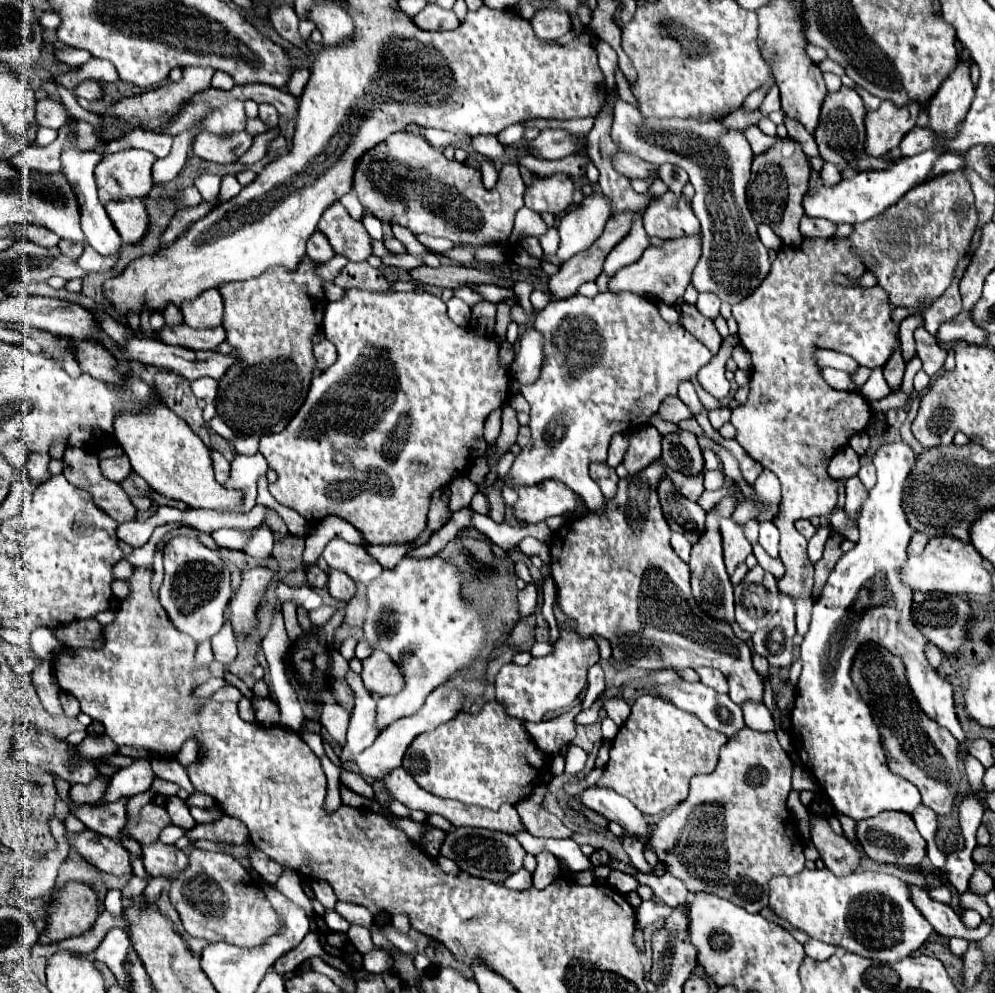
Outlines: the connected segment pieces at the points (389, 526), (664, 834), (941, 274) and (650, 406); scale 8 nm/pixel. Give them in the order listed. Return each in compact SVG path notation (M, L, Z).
M350 289L340 301L328 303L322 319L322 329L326 339L332 341L338 349L338 361L328 371L312 379L304 405L280 433L268 433L260 437L260 453L266 457L268 465L278 473L278 481L270 483L268 491L280 505L298 511L308 523L316 523L326 515L336 515L354 525L370 545L404 545L416 539L426 529L426 513L432 493L438 487L446 487L454 477L464 475L468 471L472 443L476 437L482 437L486 417L494 409L502 407L502 403L508 399L508 371L502 369L498 363L496 341L490 335L478 337L470 327L454 325L446 313L444 301L436 295L430 295L428 291L370 293Z
M744 727L734 739L730 739L722 751L720 751L720 761L716 765L716 769L708 775L698 775L698 777L692 777L690 781L690 793L686 797L686 801L682 801L676 809L672 809L670 813L666 813L652 829L644 849L652 849L656 855L658 855L658 861L662 861L666 865L666 873L678 877L686 889L690 893L698 893L698 891L704 891L704 893L710 893L710 895L718 895L722 899L728 899L732 903L736 903L738 907L746 909L748 913L760 913L766 905L768 905L768 881L776 875L796 875L804 869L804 853L802 853L802 843L800 839L794 839L794 829L790 829L786 825L786 819L788 819L788 809L786 809L786 797L790 793L790 777L792 777L792 761L788 759L788 753L780 747L778 739L776 739L776 733L760 733L760 731L752 731L748 727Z
M956 171L910 189L894 207L854 227L850 241L854 255L876 273L878 285L888 291L894 307L922 303L928 309L952 283L956 265L970 247L974 227L974 195L962 171Z
M598 293L592 299L574 295L566 301L550 301L542 311L538 311L534 329L544 337L542 371L540 379L532 383L532 387L522 387L522 395L532 407L532 441L522 447L514 461L510 469L510 485L522 487L556 479L582 495L590 511L602 511L604 495L588 475L590 463L606 461L606 451L614 433L646 425L658 411L658 405L666 397L676 395L678 385L682 381L692 381L698 369L712 359L710 351L706 351L706 347L680 323L666 323L650 301L634 293Z

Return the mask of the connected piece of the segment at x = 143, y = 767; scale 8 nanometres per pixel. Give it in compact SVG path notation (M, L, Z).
M138 759L130 767L120 769L116 775L112 775L112 781L110 781L108 789L104 791L102 799L96 805L112 803L114 799L118 799L122 795L138 795L138 793L144 793L144 791L148 791L152 787L154 777L156 775L150 769L150 763L146 759Z

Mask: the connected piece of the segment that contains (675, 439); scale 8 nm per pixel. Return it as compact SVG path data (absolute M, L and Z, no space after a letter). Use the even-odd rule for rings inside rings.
M682 429L662 439L662 461L672 471L684 475L700 475L704 471L702 451L696 435Z

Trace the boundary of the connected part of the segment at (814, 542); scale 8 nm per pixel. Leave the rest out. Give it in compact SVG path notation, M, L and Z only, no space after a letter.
M820 526L817 533L808 541L807 553L811 563L815 564L822 557L829 533L829 527Z

